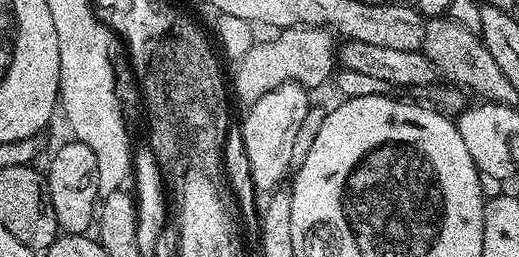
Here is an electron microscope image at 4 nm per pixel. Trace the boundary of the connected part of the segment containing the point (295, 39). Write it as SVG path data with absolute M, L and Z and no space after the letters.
M281 28L273 40L262 39L246 50L244 56L235 61L236 73L230 76L230 84L236 87L236 96L250 106L262 94L270 94L282 84L300 84L306 89L319 86L322 82L333 79L337 67L338 44L333 33L326 28Z

